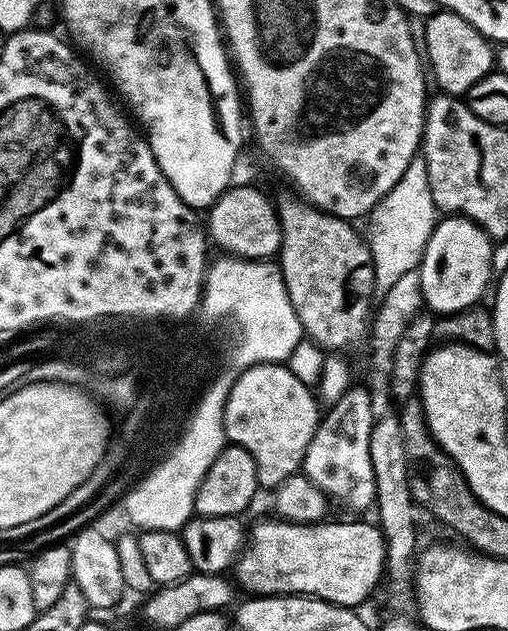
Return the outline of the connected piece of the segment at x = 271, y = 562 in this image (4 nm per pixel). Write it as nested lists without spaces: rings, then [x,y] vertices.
[[[269,517],[251,526],[248,538],[238,556],[232,575],[239,588],[250,589],[249,594],[308,595],[335,603],[337,607],[361,608],[361,603],[373,593],[384,579],[386,570],[386,539],[382,528],[370,523],[289,523],[287,519]]]

